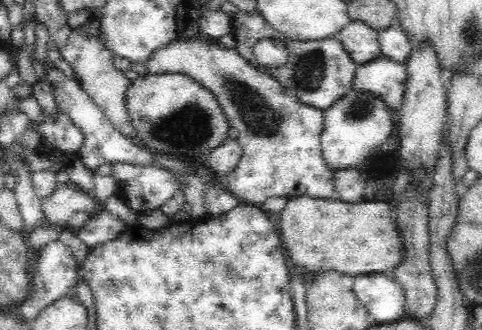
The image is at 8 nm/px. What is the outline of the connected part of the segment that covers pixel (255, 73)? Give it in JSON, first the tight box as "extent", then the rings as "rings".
{"extent":[144,37,334,205],"rings":[[[176,37],[170,39],[170,43],[164,43],[158,47],[158,51],[152,51],[144,61],[144,71],[148,75],[186,75],[194,83],[208,89],[214,99],[220,103],[220,107],[226,113],[226,119],[230,121],[230,129],[236,129],[240,137],[236,139],[244,155],[238,163],[238,167],[228,175],[228,187],[230,193],[240,199],[246,205],[264,205],[272,197],[284,197],[284,199],[334,199],[334,171],[326,165],[326,159],[322,155],[322,129],[324,129],[324,111],[310,107],[302,101],[298,101],[292,93],[286,91],[286,87],[274,79],[272,71],[266,71],[264,67],[256,67],[250,61],[242,57],[238,49],[228,49],[224,45],[210,43],[196,37]]]}

